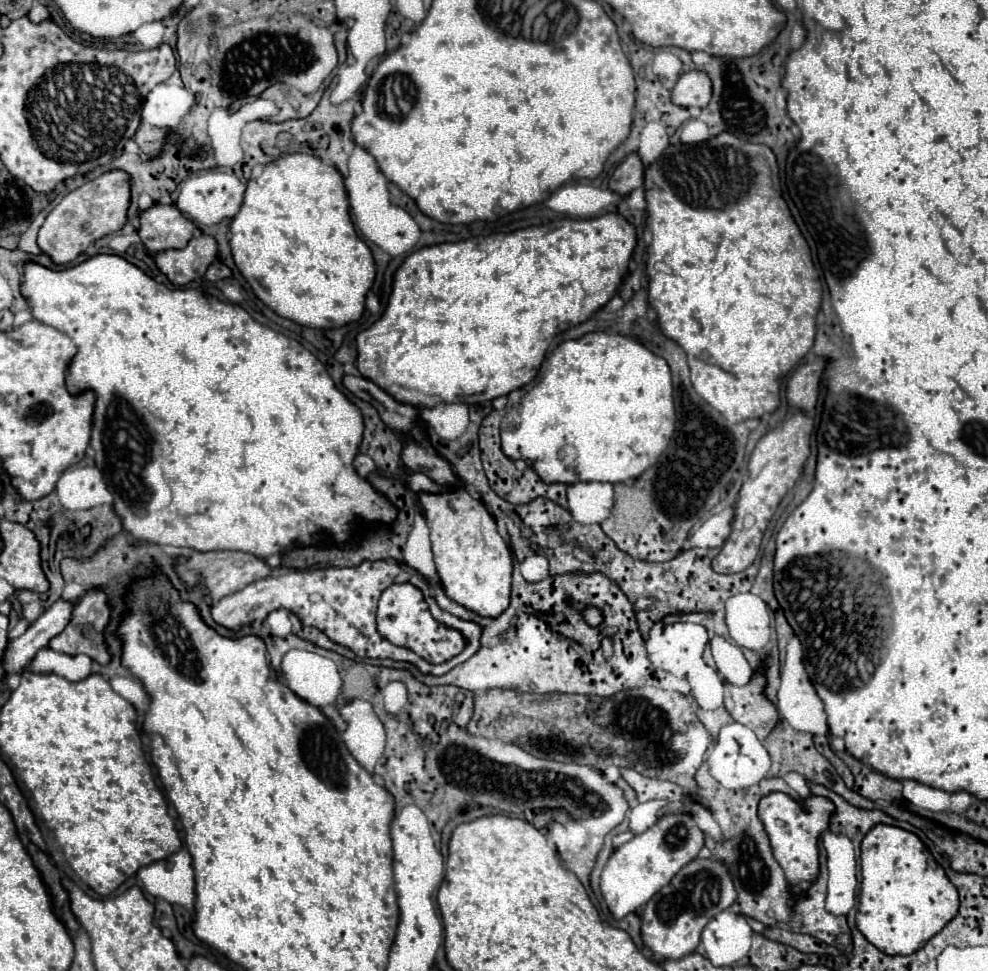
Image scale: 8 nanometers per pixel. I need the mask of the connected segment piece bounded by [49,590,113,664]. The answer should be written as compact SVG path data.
M89 590L87 594L83 594L75 602L71 622L67 624L67 628L61 634L51 638L49 648L55 650L55 652L71 654L71 656L87 654L89 658L93 658L99 664L109 664L111 662L111 654L109 654L109 648L107 648L107 642L105 642L105 626L111 620L111 610L113 610L113 606L109 602L109 596L103 590Z

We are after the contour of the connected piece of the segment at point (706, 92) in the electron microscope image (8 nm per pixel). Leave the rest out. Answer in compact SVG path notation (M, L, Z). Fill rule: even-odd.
M701 70L685 72L671 90L671 98L677 106L705 108L711 100L711 80Z

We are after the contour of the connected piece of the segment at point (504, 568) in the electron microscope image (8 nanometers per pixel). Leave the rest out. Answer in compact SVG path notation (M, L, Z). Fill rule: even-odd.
M459 486L443 488L439 494L419 492L419 500L431 532L435 566L445 594L479 616L499 616L509 606L513 556L485 504Z

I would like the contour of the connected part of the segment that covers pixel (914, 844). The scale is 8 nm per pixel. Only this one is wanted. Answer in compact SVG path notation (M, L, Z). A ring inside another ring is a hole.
M877 824L867 832L861 844L861 876L863 880L857 908L857 928L875 948L885 954L913 954L957 914L957 888L949 882L945 870L933 860L925 844L903 828Z

